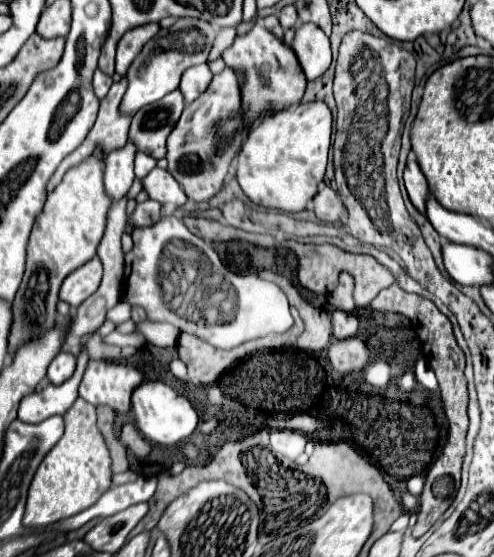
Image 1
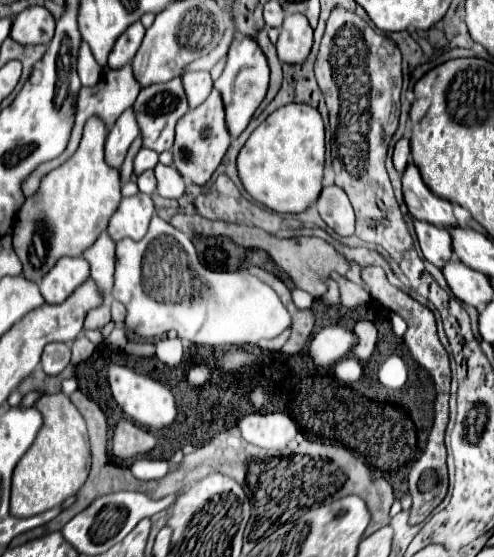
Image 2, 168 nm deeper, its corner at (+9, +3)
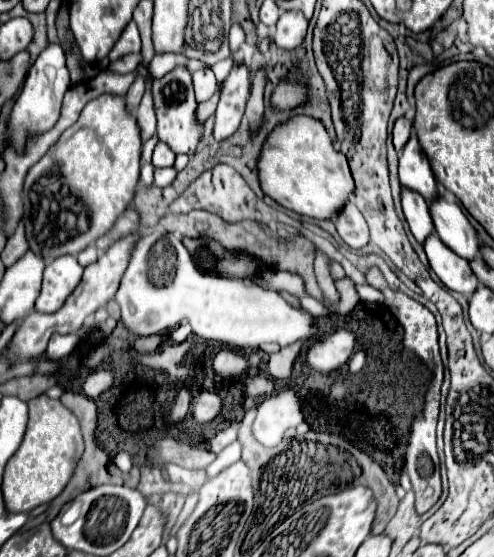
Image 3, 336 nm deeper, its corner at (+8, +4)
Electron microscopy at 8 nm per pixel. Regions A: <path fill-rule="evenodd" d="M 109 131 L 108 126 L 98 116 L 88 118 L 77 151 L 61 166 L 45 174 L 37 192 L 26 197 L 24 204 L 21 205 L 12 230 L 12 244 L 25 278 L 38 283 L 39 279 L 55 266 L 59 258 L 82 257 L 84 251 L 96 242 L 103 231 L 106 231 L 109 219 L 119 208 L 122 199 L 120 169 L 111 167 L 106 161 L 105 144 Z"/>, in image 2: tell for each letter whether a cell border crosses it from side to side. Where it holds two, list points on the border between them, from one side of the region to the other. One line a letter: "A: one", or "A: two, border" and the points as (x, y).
A: one

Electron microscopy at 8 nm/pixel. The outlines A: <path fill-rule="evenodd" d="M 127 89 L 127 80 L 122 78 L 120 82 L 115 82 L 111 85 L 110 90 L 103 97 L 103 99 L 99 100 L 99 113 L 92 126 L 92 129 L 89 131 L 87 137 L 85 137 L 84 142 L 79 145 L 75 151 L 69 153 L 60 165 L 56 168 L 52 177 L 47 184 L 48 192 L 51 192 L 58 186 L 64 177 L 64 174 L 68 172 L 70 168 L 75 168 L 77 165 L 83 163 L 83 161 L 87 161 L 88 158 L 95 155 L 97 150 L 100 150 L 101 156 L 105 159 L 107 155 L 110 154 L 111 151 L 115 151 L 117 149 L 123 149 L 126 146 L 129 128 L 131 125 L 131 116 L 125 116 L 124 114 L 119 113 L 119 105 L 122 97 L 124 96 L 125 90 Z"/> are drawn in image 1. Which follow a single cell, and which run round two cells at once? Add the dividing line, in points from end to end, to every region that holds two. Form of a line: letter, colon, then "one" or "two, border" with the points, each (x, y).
A: one

